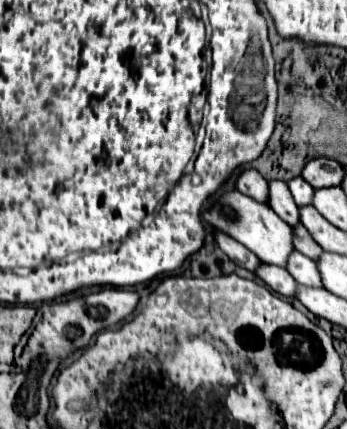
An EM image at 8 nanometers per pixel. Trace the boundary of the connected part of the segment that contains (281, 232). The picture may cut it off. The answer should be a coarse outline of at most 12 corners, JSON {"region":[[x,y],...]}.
{"region":[[240,194],[210,198],[206,222],[286,268],[292,226]]}

